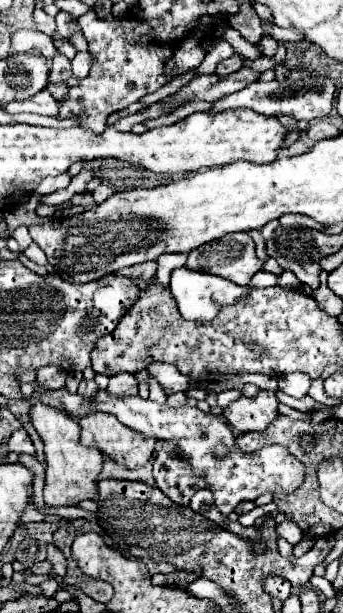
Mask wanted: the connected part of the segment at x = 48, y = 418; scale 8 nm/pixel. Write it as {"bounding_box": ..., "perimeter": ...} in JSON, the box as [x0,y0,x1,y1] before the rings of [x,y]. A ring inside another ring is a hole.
{"bounding_box":[30,386,102,506],"perimeter":[[[38,386],[32,394],[30,406],[30,422],[34,424],[38,436],[44,442],[46,454],[46,486],[44,486],[44,502],[48,506],[74,506],[80,500],[96,498],[96,476],[102,470],[102,452],[96,448],[86,448],[78,442],[80,424],[72,420],[72,416],[62,408],[52,408],[42,402],[42,394],[46,388]]]}

